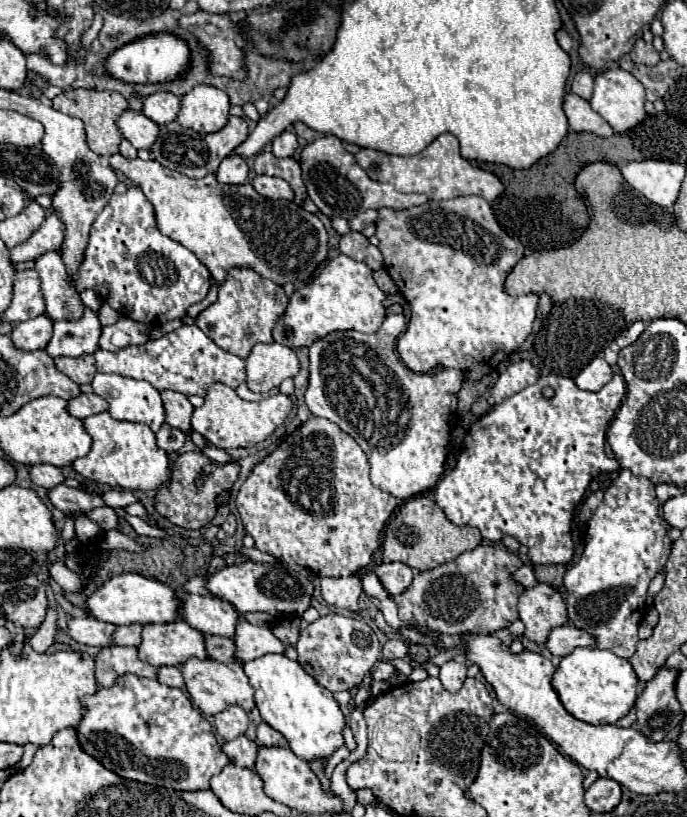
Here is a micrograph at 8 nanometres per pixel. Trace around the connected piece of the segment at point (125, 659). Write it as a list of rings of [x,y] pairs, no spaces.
[[[102,647],[96,655],[96,681],[102,687],[110,687],[116,677],[124,673],[136,673],[140,677],[154,679],[154,667],[136,657],[136,647]]]

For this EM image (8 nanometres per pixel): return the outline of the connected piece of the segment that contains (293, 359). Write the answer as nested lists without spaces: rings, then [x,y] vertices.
[[[256,343],[246,357],[246,383],[254,393],[266,393],[300,369],[296,353],[280,343]]]

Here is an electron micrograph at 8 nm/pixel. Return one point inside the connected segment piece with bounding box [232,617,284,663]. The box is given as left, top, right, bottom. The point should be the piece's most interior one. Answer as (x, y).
(251, 641)

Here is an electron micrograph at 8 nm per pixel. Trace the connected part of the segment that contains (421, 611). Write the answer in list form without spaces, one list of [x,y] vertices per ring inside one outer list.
[[[480,543],[476,549],[466,551],[444,565],[416,573],[412,585],[400,595],[392,595],[392,599],[406,625],[438,629],[452,635],[466,631],[496,633],[518,619],[516,603],[522,591],[514,591],[516,587],[510,577],[520,567],[522,561],[516,553],[490,543]]]

